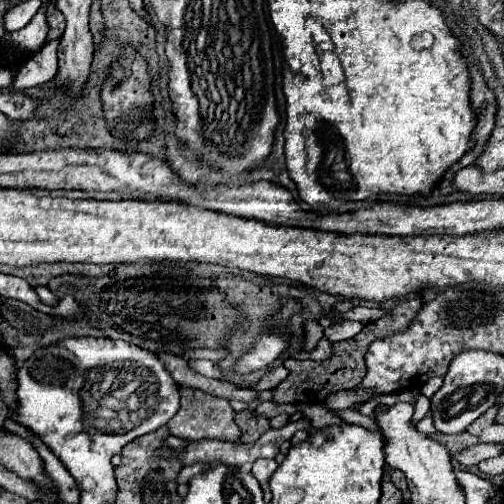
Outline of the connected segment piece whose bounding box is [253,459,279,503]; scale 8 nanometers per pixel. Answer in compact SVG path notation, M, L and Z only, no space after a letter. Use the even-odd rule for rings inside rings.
M259 459L253 463L253 477L261 483L261 489L265 493L265 501L271 501L271 489L269 489L269 479L277 471L279 463L275 459Z

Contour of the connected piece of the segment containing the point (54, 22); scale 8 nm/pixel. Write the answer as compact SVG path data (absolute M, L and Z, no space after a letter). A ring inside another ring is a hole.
M49 7L47 15L49 15L49 25L51 25L51 33L49 33L49 41L51 41L51 39L57 39L63 33L63 29L65 29L65 17L55 7Z

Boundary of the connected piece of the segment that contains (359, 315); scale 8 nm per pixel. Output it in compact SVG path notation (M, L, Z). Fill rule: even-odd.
M353 307L349 309L343 319L355 319L355 321L361 321L363 325L367 325L369 321L375 321L375 319L381 319L383 315L387 315L387 311L383 309L369 309L369 307Z

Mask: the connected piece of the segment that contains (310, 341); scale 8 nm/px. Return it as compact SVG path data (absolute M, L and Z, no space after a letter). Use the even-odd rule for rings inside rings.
M305 321L305 339L303 350L313 351L319 340L324 336L324 329L316 321Z

